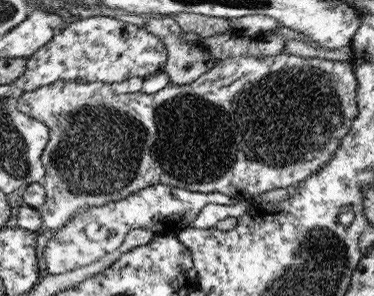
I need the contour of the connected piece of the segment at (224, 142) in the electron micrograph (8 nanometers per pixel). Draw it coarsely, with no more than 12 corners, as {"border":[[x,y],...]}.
{"border":[[351,43],[56,81],[42,228],[165,184],[249,200],[358,116]]}

